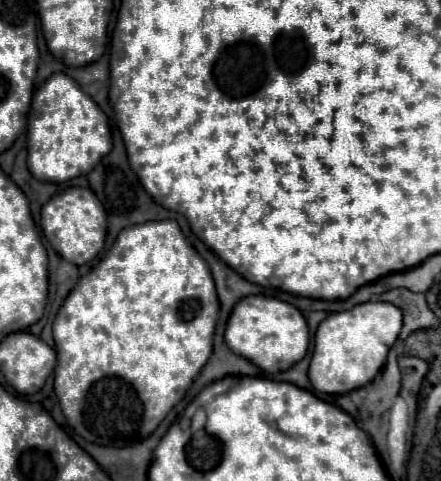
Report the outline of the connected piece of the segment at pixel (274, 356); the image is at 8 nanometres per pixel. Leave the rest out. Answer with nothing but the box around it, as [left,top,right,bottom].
[225,296,309,372]

